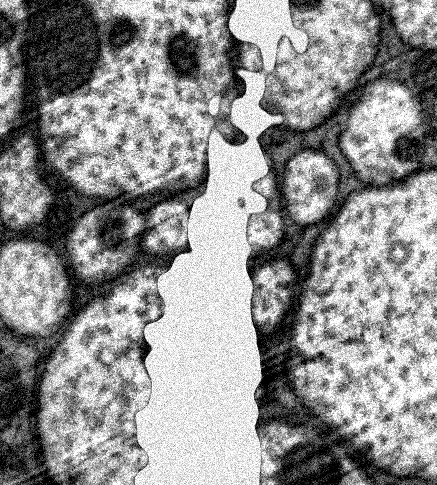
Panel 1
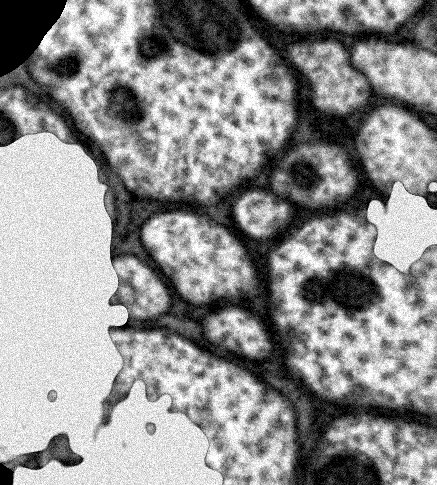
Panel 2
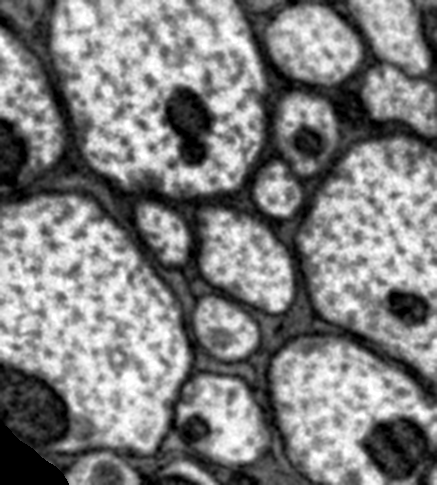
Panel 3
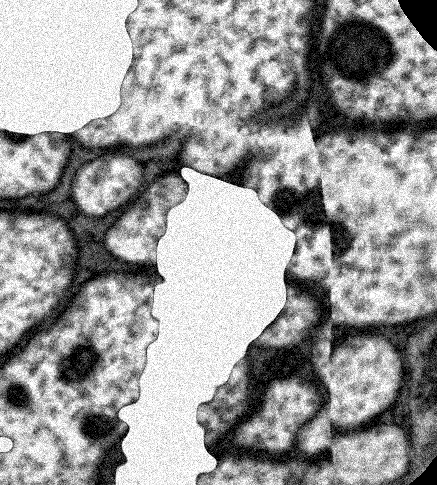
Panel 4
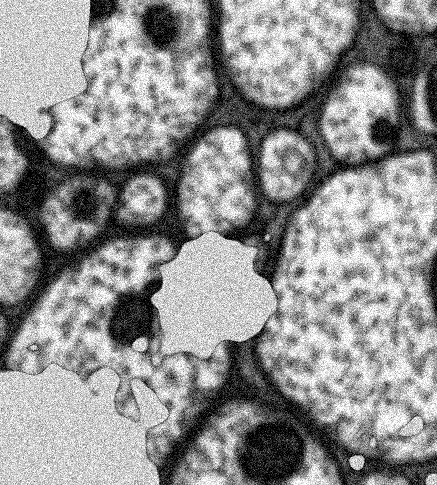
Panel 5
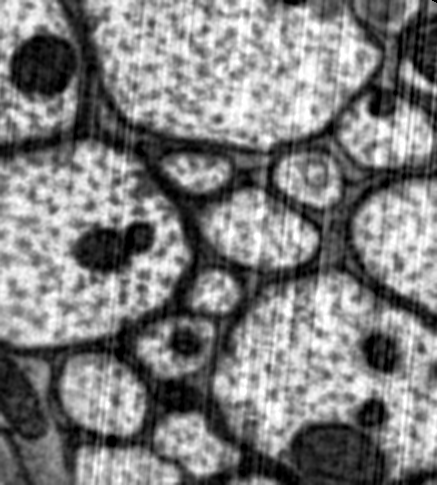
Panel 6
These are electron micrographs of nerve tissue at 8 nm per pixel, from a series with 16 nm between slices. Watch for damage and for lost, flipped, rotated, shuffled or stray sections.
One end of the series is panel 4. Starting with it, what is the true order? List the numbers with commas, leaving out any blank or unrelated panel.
4, 1, 3, 2, 5, 6

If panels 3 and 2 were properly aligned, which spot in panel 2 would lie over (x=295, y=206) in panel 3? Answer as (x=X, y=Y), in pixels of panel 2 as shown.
(x=243, y=198)

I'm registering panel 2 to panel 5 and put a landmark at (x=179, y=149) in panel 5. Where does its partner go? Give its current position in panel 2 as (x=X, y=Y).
(x=198, y=203)

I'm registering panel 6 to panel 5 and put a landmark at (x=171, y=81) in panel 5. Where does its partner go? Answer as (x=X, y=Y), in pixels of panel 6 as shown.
(x=335, y=318)

